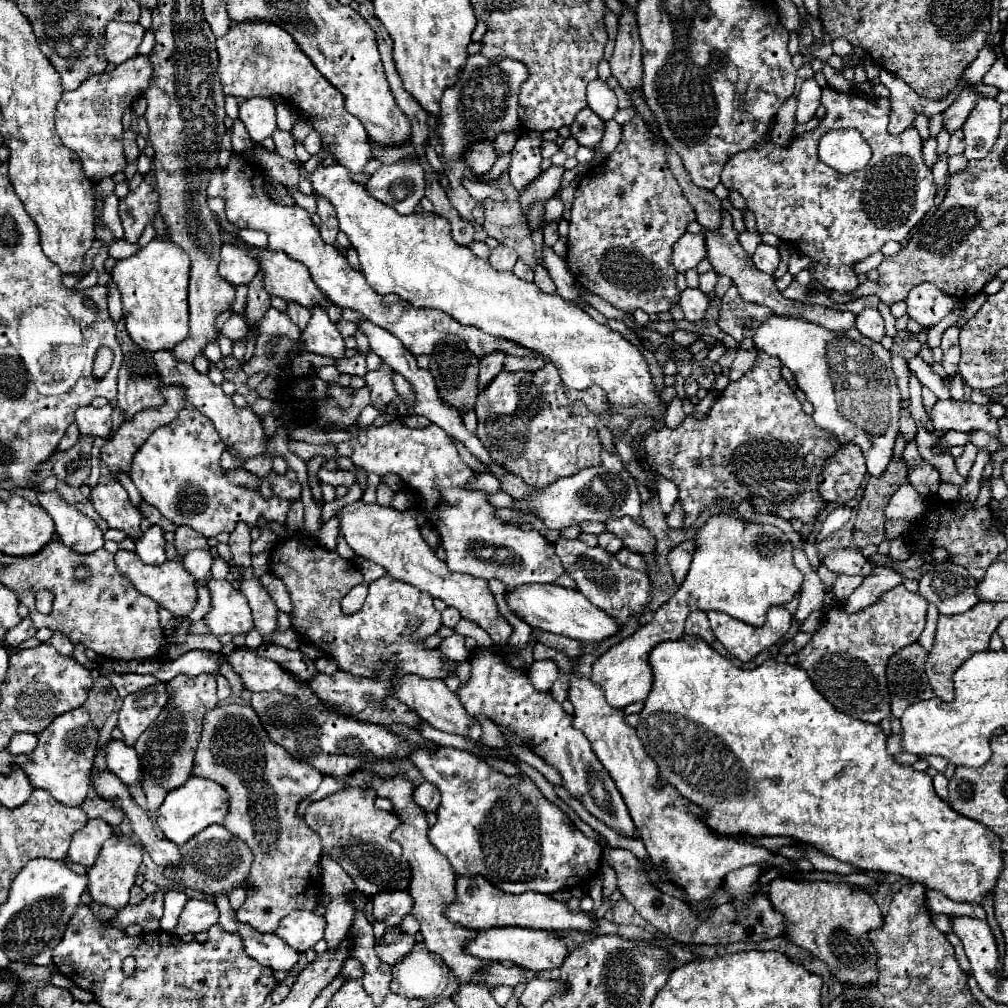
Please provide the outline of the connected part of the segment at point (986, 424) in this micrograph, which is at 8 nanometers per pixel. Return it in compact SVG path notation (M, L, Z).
M941 400L931 410L931 422L935 430L947 432L947 430L985 430L991 438L999 438L999 426L997 420L993 420L987 414L987 406L979 406L975 402L953 402L953 400Z

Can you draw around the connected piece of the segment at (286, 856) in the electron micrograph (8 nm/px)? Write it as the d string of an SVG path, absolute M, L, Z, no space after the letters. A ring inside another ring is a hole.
M229 704L229 706L217 706L205 714L203 734L195 754L193 776L215 780L229 792L231 804L235 806L235 814L229 814L223 826L229 828L229 832L233 832L235 836L243 838L243 842L247 842L249 848L253 850L253 864L245 886L247 900L237 910L237 920L249 924L259 932L275 932L279 920L287 916L291 910L299 908L315 910L323 894L321 866L319 866L321 842L319 836L307 828L303 818L299 818L297 806L305 796L309 796L319 788L323 780L321 772L307 762L291 758L291 754L285 748L273 744L267 732L263 730L259 718L255 716L255 710L249 704Z

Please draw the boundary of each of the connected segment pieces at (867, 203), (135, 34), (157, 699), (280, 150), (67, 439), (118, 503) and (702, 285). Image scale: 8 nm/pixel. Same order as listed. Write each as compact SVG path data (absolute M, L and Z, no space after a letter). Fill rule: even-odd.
M823 88L823 106L827 108L821 124L797 136L791 146L779 148L773 142L735 154L723 168L721 184L739 192L753 212L757 230L771 232L795 250L813 260L813 278L825 288L853 292L857 288L855 264L881 250L889 240L905 242L911 228L931 210L935 182L931 170L923 164L923 142L915 128L899 136L887 132L889 100L875 102ZM853 126L861 132L873 150L867 170L841 176L817 156L817 142L823 134Z
M111 22L107 26L107 44L105 56L111 64L121 64L137 54L137 46L143 40L143 26L141 24L125 24L125 22Z
M155 684L145 690L137 690L123 700L119 710L119 728L125 734L125 744L133 746L137 738L155 722L159 712L167 706L169 694L165 684Z
M275 130L273 132L273 140L275 140L275 148L277 148L277 154L291 160L291 162L297 162L297 156L295 156L295 140L291 136L291 132L281 132L281 130Z
M71 424L69 428L67 428L67 432L65 432L65 436L63 436L63 440L59 442L59 450L69 450L73 444L77 444L77 440L79 440L79 428L77 428L77 424Z
M101 476L99 484L91 490L91 502L99 516L131 540L139 540L141 534L141 512L129 502L127 490L113 476Z
M715 270L701 274L701 276L699 276L699 290L701 290L701 292L705 292L705 294L711 294L711 292L715 290L717 278L719 278L719 274L717 274Z

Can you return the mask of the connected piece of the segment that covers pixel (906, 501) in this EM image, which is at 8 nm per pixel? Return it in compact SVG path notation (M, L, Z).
M901 484L897 492L891 496L891 502L885 510L885 518L889 520L917 520L925 512L925 496L921 496L911 484Z

